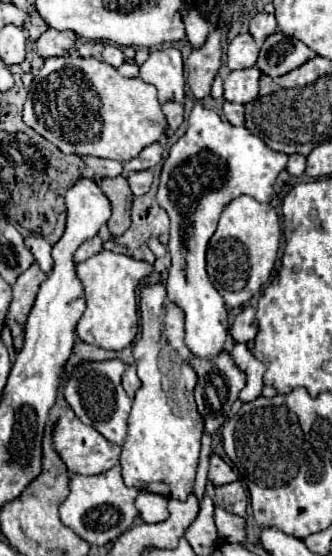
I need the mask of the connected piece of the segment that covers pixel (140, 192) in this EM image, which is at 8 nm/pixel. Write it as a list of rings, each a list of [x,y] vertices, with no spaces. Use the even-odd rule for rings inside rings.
[[[143,170],[143,172],[135,172],[135,174],[129,174],[127,176],[127,182],[131,186],[131,192],[133,196],[145,196],[151,188],[151,182],[153,182],[153,174],[151,170]]]

